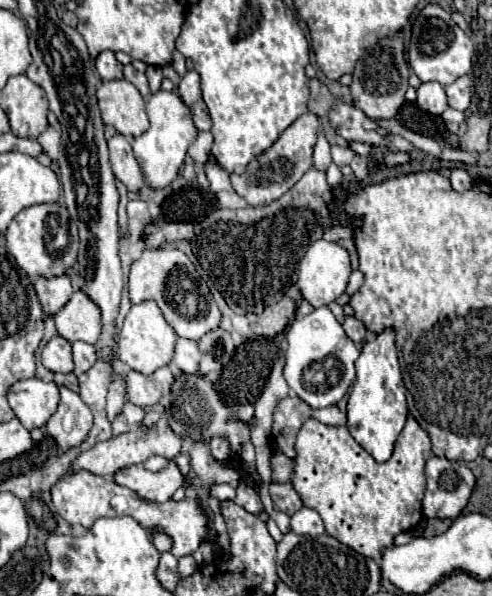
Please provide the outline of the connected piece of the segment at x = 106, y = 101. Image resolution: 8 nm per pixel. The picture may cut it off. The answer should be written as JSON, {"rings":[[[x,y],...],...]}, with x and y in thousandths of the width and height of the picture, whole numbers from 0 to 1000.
{"rings":[[[254,133],[209,136],[197,166],[209,206],[230,210],[246,227],[283,230],[303,216],[295,169],[270,139]]]}

